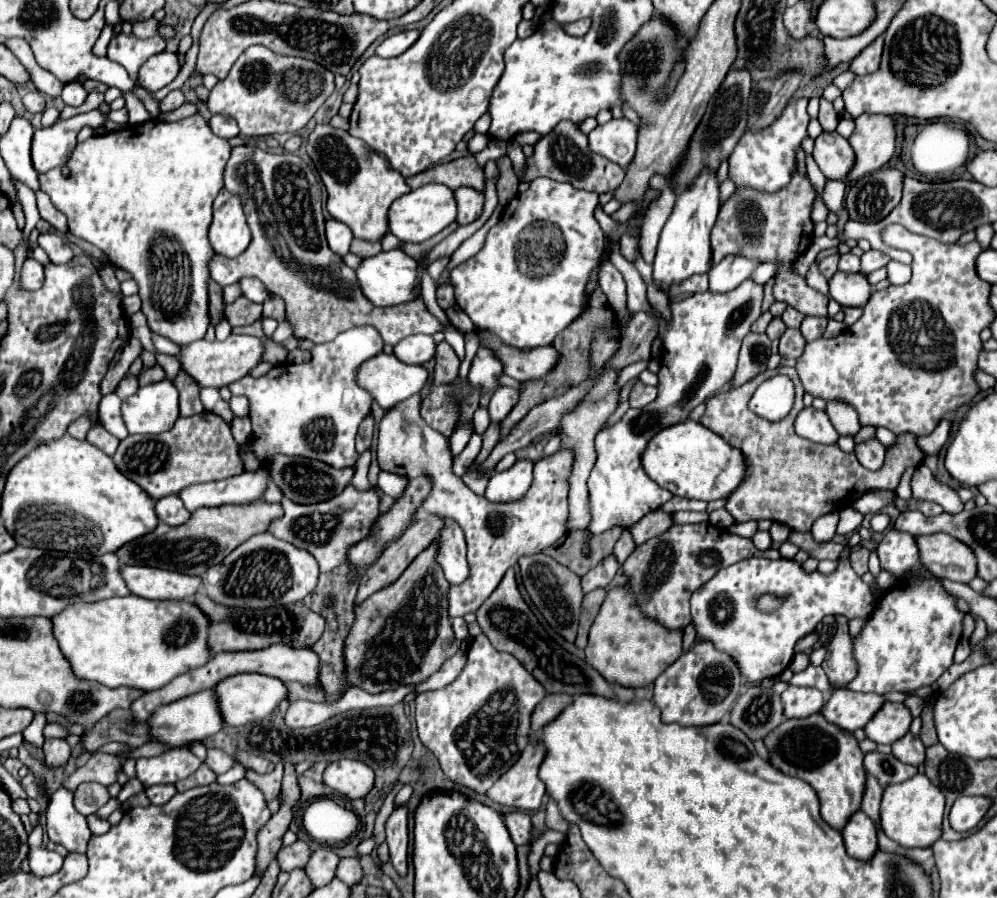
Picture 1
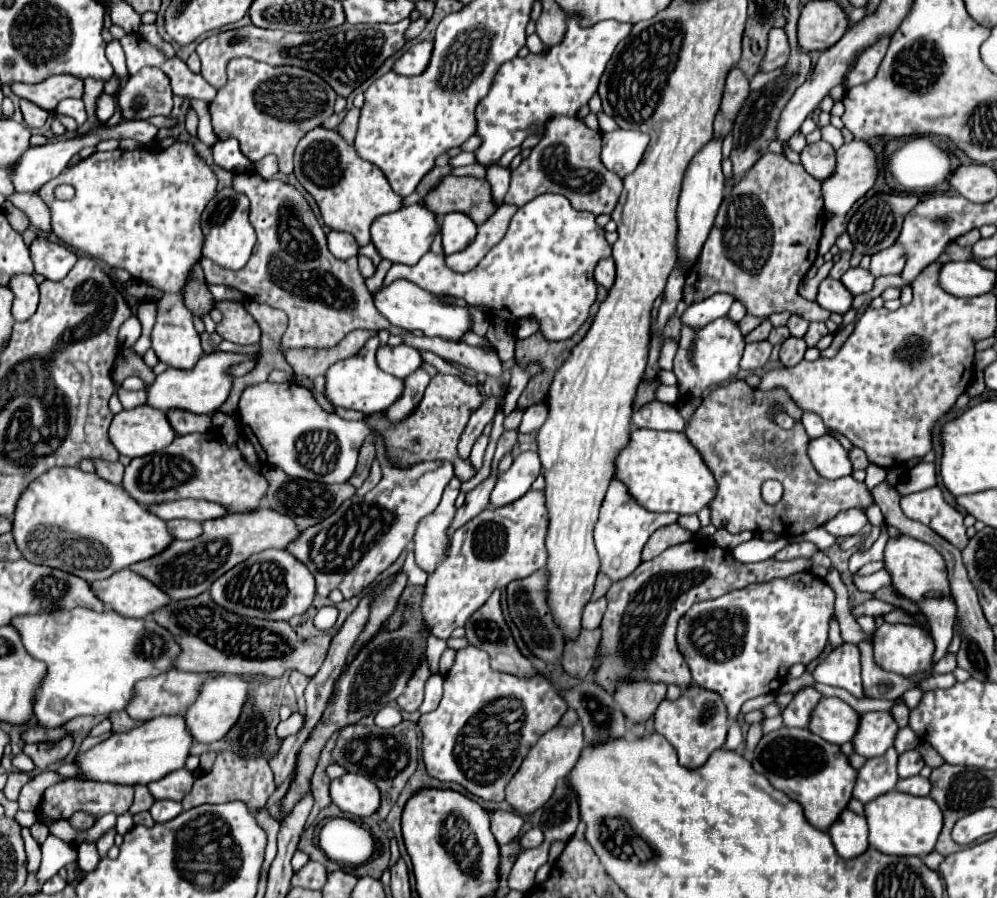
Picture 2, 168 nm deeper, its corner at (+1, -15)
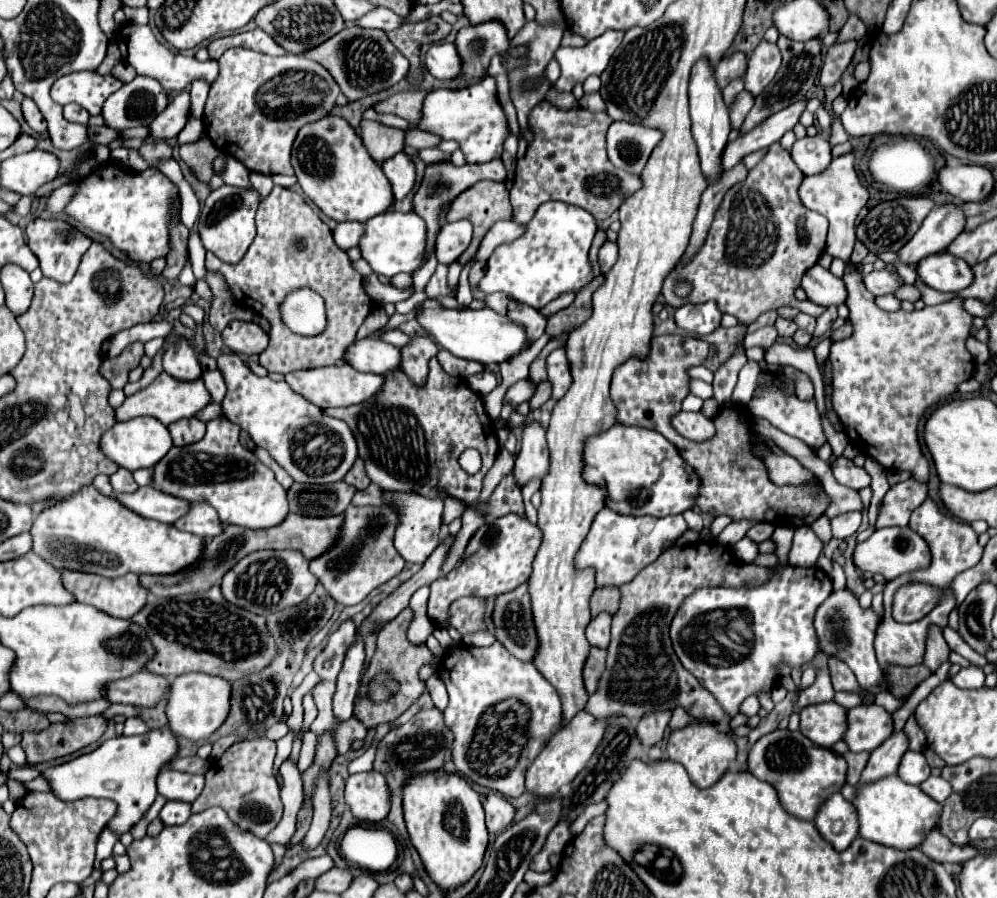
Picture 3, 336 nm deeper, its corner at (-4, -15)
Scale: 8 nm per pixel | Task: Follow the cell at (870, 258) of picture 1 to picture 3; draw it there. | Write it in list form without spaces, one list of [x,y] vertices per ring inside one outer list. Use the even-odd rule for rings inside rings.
[[[956,203],[934,207],[916,235],[900,249],[900,259],[906,263],[916,263],[924,255],[944,251],[964,231],[964,225],[966,215]]]

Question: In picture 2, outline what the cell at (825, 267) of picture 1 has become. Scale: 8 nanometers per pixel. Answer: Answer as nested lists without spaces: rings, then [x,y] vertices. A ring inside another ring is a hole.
[[[843,253],[843,255],[841,255],[841,259],[833,265],[833,269],[831,269],[829,277],[831,277],[831,279],[839,279],[847,269],[849,269],[849,255],[847,255],[847,253]]]

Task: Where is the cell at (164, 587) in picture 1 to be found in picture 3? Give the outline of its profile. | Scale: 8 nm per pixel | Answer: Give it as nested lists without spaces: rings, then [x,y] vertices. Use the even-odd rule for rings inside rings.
[[[62,569],[62,585],[66,591],[70,591],[74,595],[74,599],[78,603],[94,605],[98,611],[108,613],[108,615],[118,617],[118,619],[132,619],[132,615],[136,615],[136,611],[140,611],[140,607],[144,607],[146,597],[148,597],[144,587],[140,587],[136,575],[124,575],[120,579],[108,579],[108,577],[100,577],[100,575],[92,575],[92,573]]]

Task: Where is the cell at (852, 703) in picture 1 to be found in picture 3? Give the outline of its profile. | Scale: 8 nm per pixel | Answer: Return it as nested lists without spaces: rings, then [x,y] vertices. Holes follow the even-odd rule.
[[[834,701],[808,705],[800,713],[800,731],[820,747],[832,747],[844,735],[846,709]]]

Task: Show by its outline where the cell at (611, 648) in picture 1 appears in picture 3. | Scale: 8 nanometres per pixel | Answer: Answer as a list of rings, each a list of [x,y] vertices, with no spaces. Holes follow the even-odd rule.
[[[664,711],[664,713],[656,713],[656,715],[646,715],[644,719],[640,719],[636,731],[638,731],[638,739],[644,747],[652,747],[658,745],[664,739],[664,731],[668,727],[672,713]]]

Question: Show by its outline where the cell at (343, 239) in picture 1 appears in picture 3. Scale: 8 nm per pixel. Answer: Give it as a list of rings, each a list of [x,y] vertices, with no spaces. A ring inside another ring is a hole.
[[[344,221],[338,223],[334,229],[334,241],[340,249],[348,251],[350,247],[358,247],[360,235],[364,233],[364,225],[358,221]]]

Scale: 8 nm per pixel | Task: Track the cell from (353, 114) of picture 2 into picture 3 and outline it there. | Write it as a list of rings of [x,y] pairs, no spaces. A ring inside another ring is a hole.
[[[364,119],[358,133],[376,163],[384,163],[386,159],[390,159],[402,151],[404,133],[396,127],[386,127],[382,123]]]

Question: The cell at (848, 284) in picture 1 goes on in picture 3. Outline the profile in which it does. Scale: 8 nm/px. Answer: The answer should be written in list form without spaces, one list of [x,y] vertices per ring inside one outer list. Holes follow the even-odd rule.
[[[818,263],[804,273],[800,287],[806,291],[806,297],[812,303],[822,305],[822,307],[842,305],[846,299],[844,281],[834,277],[828,269],[820,267]]]

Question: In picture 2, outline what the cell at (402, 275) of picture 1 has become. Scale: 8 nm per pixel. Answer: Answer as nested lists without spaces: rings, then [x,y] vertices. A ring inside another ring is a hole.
[[[397,279],[385,287],[381,287],[379,291],[373,293],[373,301],[377,311],[389,319],[391,325],[415,331],[421,329],[425,335],[429,337],[447,337],[447,339],[461,339],[461,335],[469,329],[469,313],[465,307],[457,307],[457,305],[449,305],[439,301],[437,295],[431,295],[429,291],[423,291],[421,287],[417,287],[415,283],[407,281],[407,279]]]

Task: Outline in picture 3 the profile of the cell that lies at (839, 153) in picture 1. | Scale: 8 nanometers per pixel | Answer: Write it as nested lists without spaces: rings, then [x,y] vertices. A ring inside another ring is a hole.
[[[822,135],[798,139],[792,145],[790,155],[804,175],[816,175],[824,171],[824,167],[828,167],[828,163],[832,161],[830,145]]]

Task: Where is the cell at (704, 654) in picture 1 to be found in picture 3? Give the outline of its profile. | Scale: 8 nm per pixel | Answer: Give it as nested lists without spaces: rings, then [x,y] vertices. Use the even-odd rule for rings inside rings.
[[[694,721],[690,727],[672,731],[668,745],[666,745],[666,753],[668,753],[670,761],[676,761],[686,767],[690,781],[696,787],[708,789],[716,781],[720,781],[722,775],[730,769],[732,761],[736,759],[736,745],[728,733],[722,733],[718,729],[718,725],[708,723],[708,721]]]

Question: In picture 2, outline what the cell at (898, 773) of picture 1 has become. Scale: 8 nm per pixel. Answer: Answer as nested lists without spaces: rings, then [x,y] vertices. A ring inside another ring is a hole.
[[[915,775],[911,779],[899,779],[895,785],[895,791],[909,793],[909,795],[929,795],[929,789],[931,789],[929,779],[923,779],[919,775]]]

